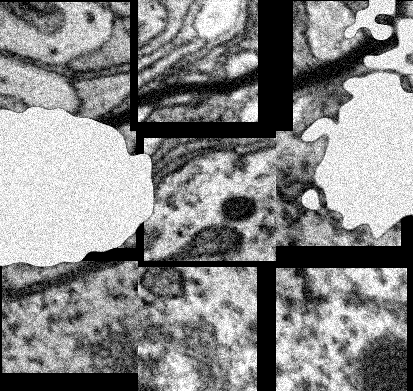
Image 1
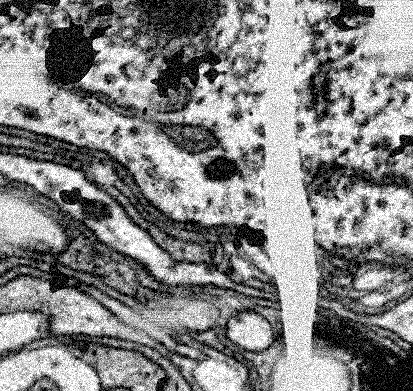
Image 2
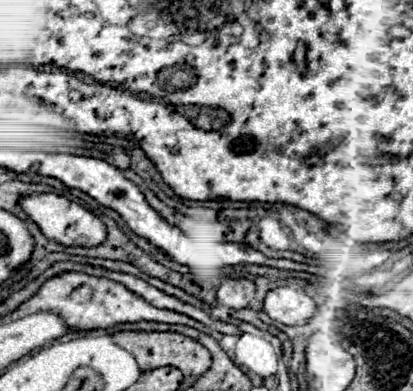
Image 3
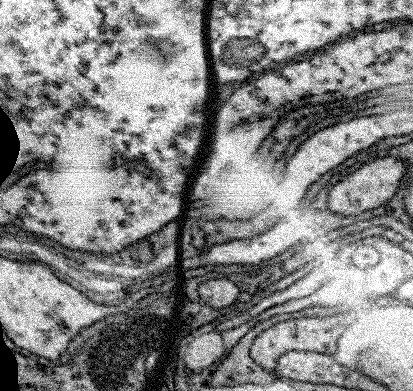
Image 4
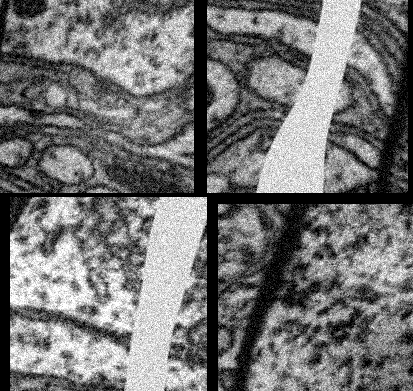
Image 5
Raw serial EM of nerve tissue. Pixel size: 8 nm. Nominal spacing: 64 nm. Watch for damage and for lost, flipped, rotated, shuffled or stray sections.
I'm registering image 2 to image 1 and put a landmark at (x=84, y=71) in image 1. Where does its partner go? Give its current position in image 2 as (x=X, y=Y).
(x=75, y=339)

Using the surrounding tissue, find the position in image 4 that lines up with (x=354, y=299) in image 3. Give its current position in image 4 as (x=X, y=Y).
(x=127, y=301)

